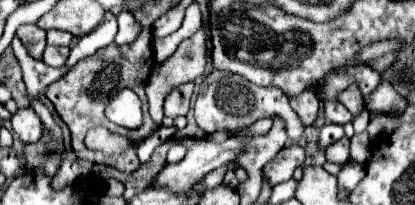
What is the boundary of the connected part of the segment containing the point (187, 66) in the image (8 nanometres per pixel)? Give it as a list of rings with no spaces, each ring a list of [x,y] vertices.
[[[203,26],[191,38],[183,40],[179,48],[161,64],[155,76],[149,78],[145,92],[147,92],[149,114],[157,126],[162,126],[165,96],[179,84],[191,82],[205,72],[209,60],[207,40],[209,40],[207,30]]]

